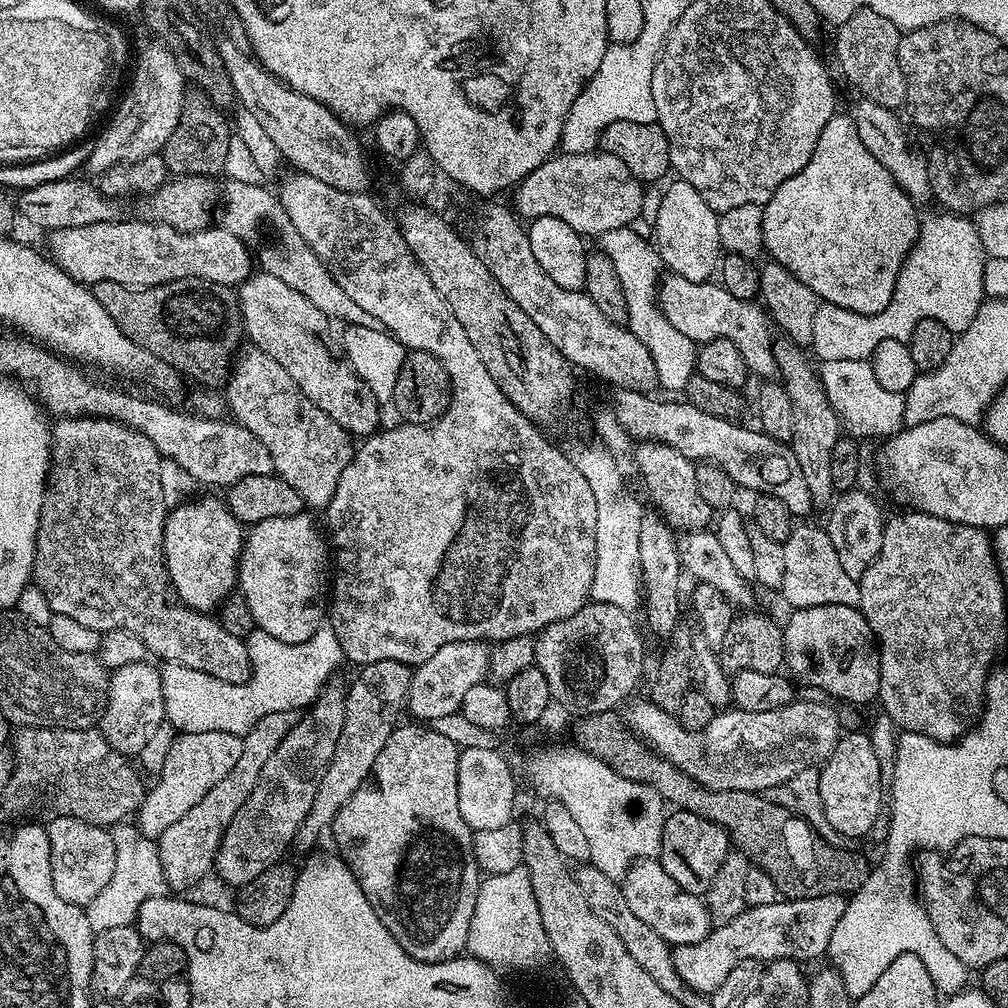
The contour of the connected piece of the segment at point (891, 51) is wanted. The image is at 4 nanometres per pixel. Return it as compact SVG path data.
M863 8L839 25L835 32L836 60L840 63L840 72L860 91L859 95L863 99L878 102L878 106L903 109L906 104L906 82L902 66L898 66L902 29L894 26L890 18L882 18L882 14L874 14L874 10Z

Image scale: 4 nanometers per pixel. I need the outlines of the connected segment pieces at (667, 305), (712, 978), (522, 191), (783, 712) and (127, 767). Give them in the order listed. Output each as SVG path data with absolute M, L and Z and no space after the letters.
M665 275L658 285L660 313L668 319L670 326L680 334L686 334L697 345L714 338L726 338L738 346L738 354L746 362L753 377L772 378L777 375L776 358L772 349L774 336L768 333L770 317L759 303L734 298L720 282L690 282L681 276Z
M831 893L808 899L780 899L765 906L747 907L733 921L717 925L698 943L673 947L672 961L687 987L703 996L722 986L723 979L739 961L775 962L791 959L805 962L827 951L834 927L845 913L847 899Z
M597 150L586 154L553 154L549 156L538 170L534 170L525 180L521 180L515 189L516 205L515 211L519 213L525 221L531 222L538 218L562 218L562 222L567 222L569 226L574 226L574 230L585 238L598 238L606 230L618 230L629 227L633 223L632 219L644 208L644 188L641 182L631 170L614 154Z
M795 700L778 710L731 711L717 711L713 720L704 729L688 732L673 713L662 710L657 704L645 702L645 704L636 704L629 710L626 724L637 736L648 736L647 747L690 778L694 778L694 782L698 782L703 788L746 790L758 793L768 791L790 780L804 769L823 765L842 735L839 713L820 702Z
M20 728L17 733L10 740L12 773L2 793L5 810L16 816L12 818L69 816L111 829L139 813L146 795L141 773L129 757L108 745L99 730Z

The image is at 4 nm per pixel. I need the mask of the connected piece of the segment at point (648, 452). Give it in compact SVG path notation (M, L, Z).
M645 440L635 446L636 468L640 471L640 476L644 479L644 484L648 487L648 492L664 520L681 533L707 529L713 523L714 510L706 506L702 494L698 494L696 464L678 454L678 450L659 444L657 440Z

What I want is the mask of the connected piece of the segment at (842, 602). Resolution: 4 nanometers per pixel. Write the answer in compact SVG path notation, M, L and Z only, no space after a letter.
M800 522L795 525L790 534L782 543L786 554L786 574L782 578L782 586L778 590L779 595L784 595L784 600L789 604L789 609L809 608L810 606L860 606L860 581L850 578L846 570L842 570L838 563L838 553L834 550L834 545L830 542L827 531L823 527L815 528L812 524Z

